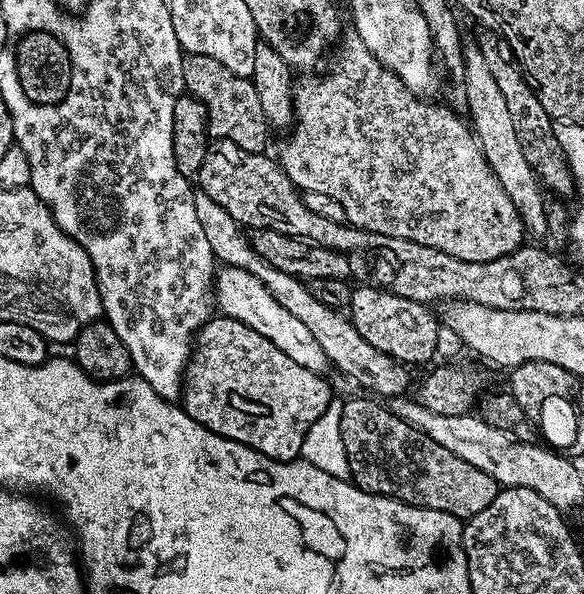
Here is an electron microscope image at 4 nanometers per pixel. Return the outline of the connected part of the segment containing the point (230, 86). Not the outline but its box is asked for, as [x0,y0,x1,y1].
[181,54,267,153]

